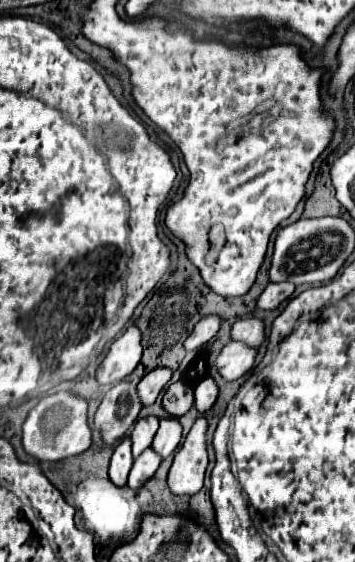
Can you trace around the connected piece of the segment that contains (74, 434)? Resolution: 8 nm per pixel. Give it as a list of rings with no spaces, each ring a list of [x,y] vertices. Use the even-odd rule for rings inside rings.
[[[56,392],[52,396],[42,398],[30,410],[24,422],[24,436],[22,436],[24,450],[40,462],[58,462],[86,452],[92,444],[92,432],[88,428],[86,410],[88,410],[86,400],[70,392]]]

